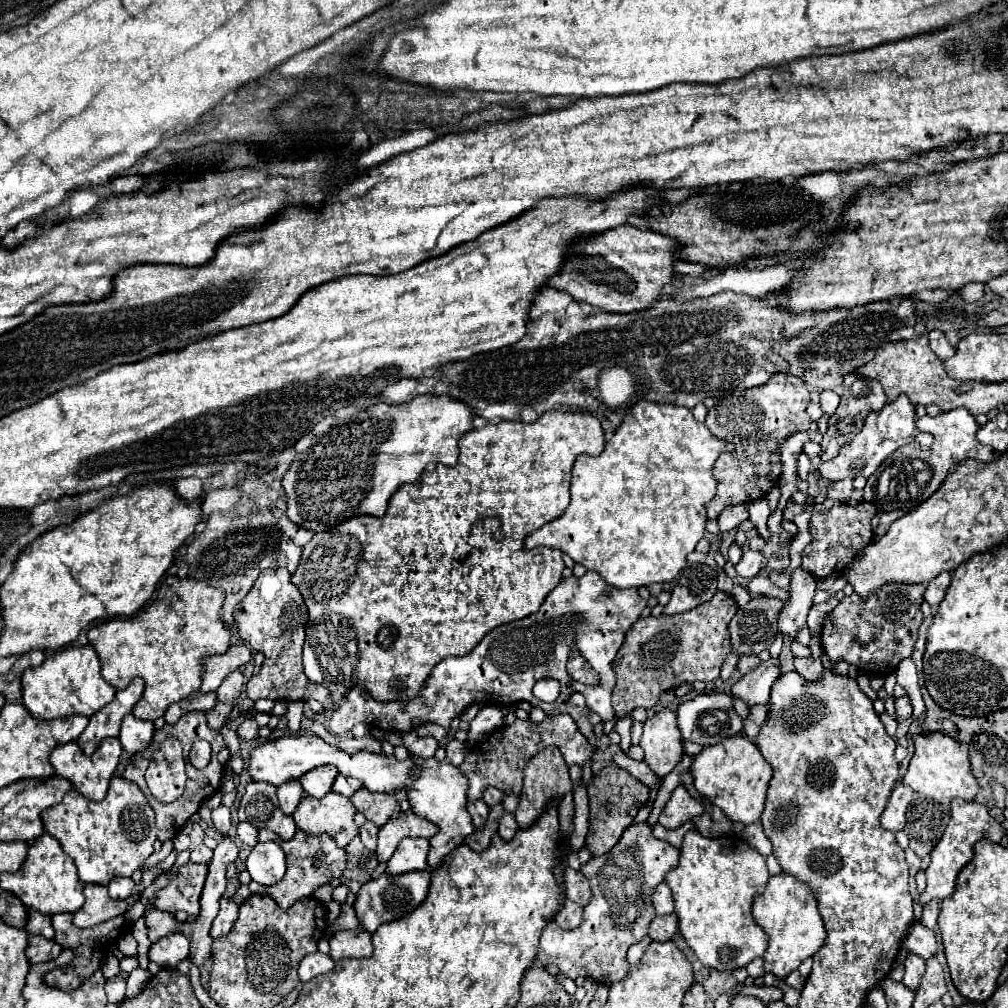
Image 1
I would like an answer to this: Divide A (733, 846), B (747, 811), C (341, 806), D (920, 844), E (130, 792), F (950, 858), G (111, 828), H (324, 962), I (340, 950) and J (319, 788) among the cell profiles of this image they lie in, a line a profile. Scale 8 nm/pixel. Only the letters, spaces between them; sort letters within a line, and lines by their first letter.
A
B
C
D
E G
F
H
I
J

